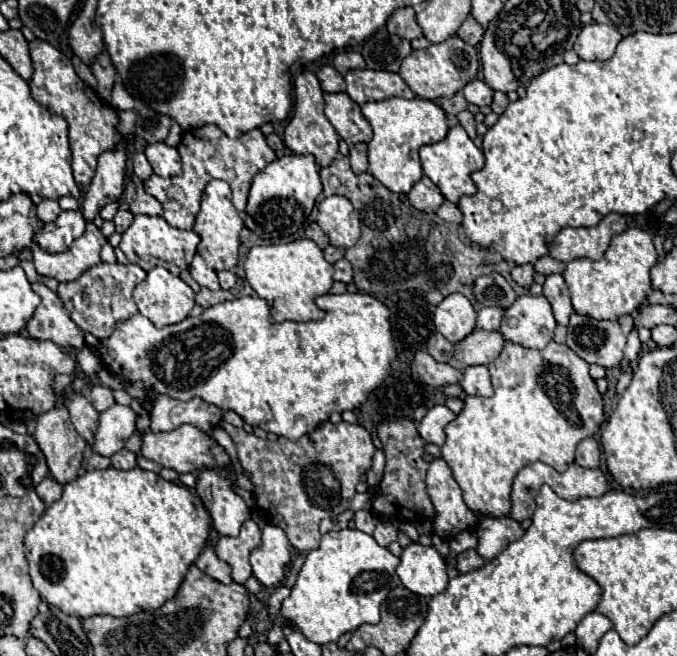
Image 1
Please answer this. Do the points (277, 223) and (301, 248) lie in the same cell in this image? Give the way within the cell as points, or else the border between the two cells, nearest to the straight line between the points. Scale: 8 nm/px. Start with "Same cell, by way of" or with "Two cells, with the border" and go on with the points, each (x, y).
Two cells, with the border (264, 242), (269, 241), (272, 243), (286, 243), (288, 239), (292, 240), (298, 236)

